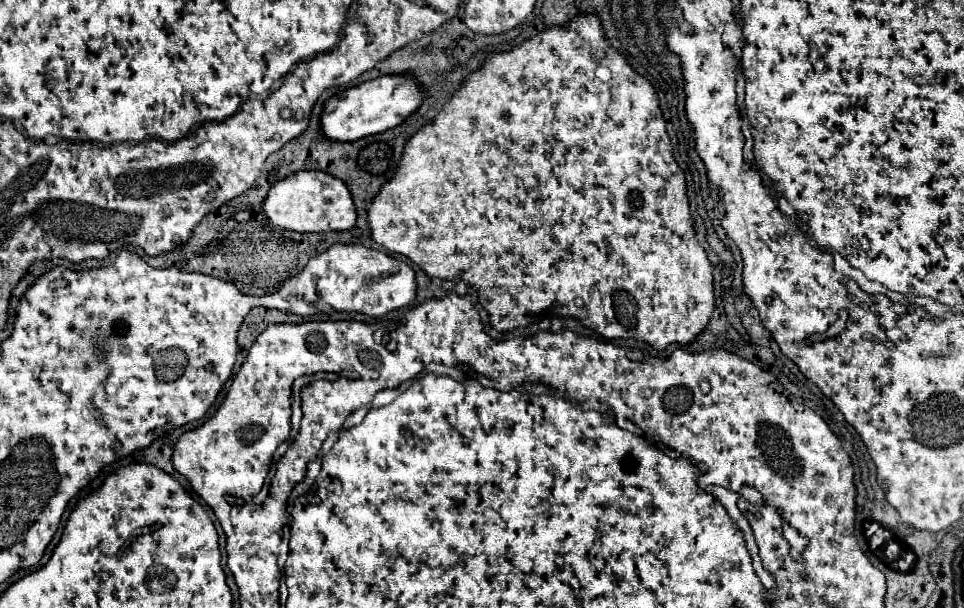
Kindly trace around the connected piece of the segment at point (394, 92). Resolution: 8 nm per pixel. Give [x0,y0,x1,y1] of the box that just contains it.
[321,76,423,142]

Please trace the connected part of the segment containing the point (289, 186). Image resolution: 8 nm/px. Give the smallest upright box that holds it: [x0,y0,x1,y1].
[261,172,357,232]

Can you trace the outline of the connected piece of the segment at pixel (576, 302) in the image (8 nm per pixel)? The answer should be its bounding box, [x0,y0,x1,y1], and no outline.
[367,14,715,350]

